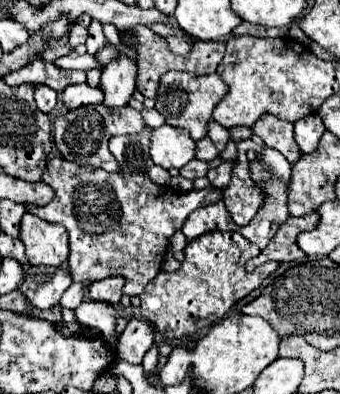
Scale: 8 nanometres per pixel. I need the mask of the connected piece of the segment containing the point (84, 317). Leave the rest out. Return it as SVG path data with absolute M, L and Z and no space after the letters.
M84 301L74 309L76 323L88 329L98 329L110 343L116 335L116 309L98 301Z

